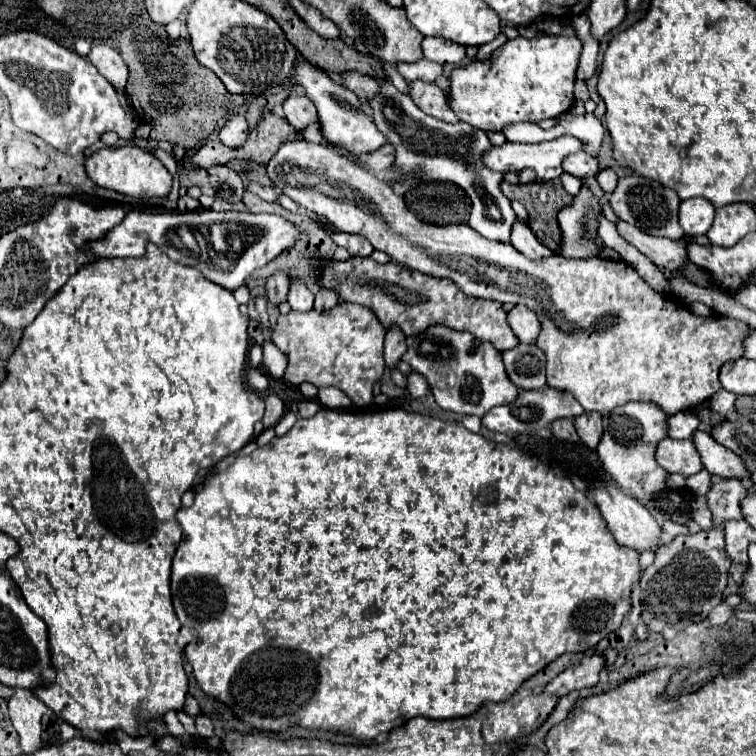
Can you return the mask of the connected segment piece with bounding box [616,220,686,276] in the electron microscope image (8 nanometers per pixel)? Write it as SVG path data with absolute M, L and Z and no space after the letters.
M624 220L616 222L616 230L628 244L638 248L658 268L666 268L672 276L680 276L678 268L686 262L684 238L674 242L674 240L668 240L668 238L648 236L648 234L642 234L636 226L632 226L632 224L624 222Z

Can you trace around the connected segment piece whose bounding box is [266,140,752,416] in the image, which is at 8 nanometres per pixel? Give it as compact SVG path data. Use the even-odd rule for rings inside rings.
M298 140L298 142L288 142L284 144L274 156L272 160L268 162L266 166L268 170L268 176L272 178L274 186L278 186L286 196L290 196L296 204L304 206L308 212L314 212L318 216L326 216L328 222L342 230L342 232L350 232L350 234L362 234L364 238L370 240L370 244L376 248L376 250L382 250L386 252L394 262L400 262L404 264L406 268L410 270L418 270L422 274L430 274L430 276L440 276L440 278L450 278L456 286L460 286L462 292L466 292L468 296L476 296L476 298L490 298L490 300L496 300L496 302L502 302L502 304L508 304L508 302L520 302L520 304L526 304L530 310L534 310L542 322L542 332L536 340L536 346L546 354L548 362L546 362L546 380L550 386L558 388L558 390L570 390L576 400L582 404L584 410L596 410L596 412L612 412L616 406L622 406L626 402L632 402L632 400L642 400L642 402L656 402L666 414L676 414L680 410L692 410L696 408L700 402L704 402L706 398L712 398L718 390L722 390L720 386L720 378L718 378L718 372L720 372L720 366L724 366L724 362L728 360L738 360L744 356L744 338L748 338L750 334L750 326L742 320L734 320L734 318L728 318L728 316L720 316L720 314L710 314L710 316L696 316L694 312L690 312L686 306L678 304L676 300L672 300L670 296L662 294L662 292L656 292L654 288L650 288L640 276L638 272L628 266L624 260L618 260L618 262L612 262L612 260L602 260L602 258L564 258L562 254L554 252L552 256L548 258L540 258L540 262L532 262L530 258L524 258L524 254L516 252L510 244L500 244L500 242L492 242L488 238L484 238L482 234L476 234L476 230L472 230L468 224L456 224L456 226L434 226L434 224L426 224L426 222L420 222L404 204L402 196L394 194L394 190L378 180L374 174L366 172L364 168L360 166L354 166L354 162L350 162L350 158L346 156L340 156L336 154L334 150L326 148L326 146L318 146L318 144L312 144L312 142L306 142L306 140ZM460 256L470 256L474 258L472 262L474 264L466 264L466 272L460 272L458 270L458 258Z

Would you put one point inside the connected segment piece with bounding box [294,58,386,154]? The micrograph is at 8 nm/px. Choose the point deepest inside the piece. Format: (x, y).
(344, 121)

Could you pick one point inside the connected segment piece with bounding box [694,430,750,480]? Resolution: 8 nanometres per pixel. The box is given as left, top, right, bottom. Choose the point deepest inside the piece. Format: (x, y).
(719, 460)

